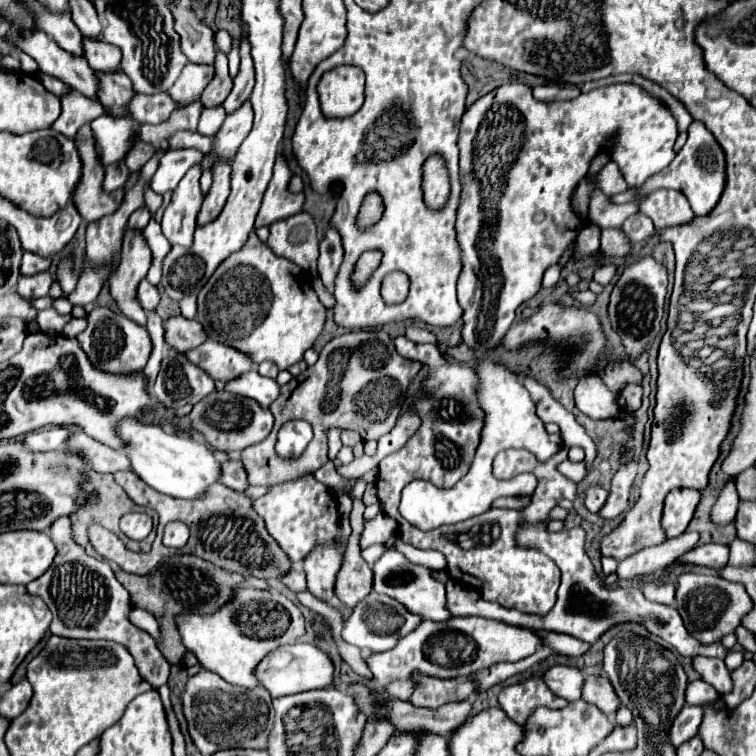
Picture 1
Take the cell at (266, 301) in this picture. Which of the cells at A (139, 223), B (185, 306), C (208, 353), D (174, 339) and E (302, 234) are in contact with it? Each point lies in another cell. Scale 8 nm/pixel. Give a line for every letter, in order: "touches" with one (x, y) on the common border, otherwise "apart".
A: apart
B: touches (196, 304)
C: touches (234, 348)
D: touches (202, 327)
E: touches (288, 259)

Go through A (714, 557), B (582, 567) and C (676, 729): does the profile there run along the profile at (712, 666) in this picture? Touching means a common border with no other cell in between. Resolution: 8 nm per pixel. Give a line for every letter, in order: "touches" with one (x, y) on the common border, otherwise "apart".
A: apart
B: touches (708, 656)
C: apart

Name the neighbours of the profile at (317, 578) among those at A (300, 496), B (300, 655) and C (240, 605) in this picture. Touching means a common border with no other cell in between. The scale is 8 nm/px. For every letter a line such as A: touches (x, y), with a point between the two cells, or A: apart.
A: touches (319, 543)
B: apart
C: apart

